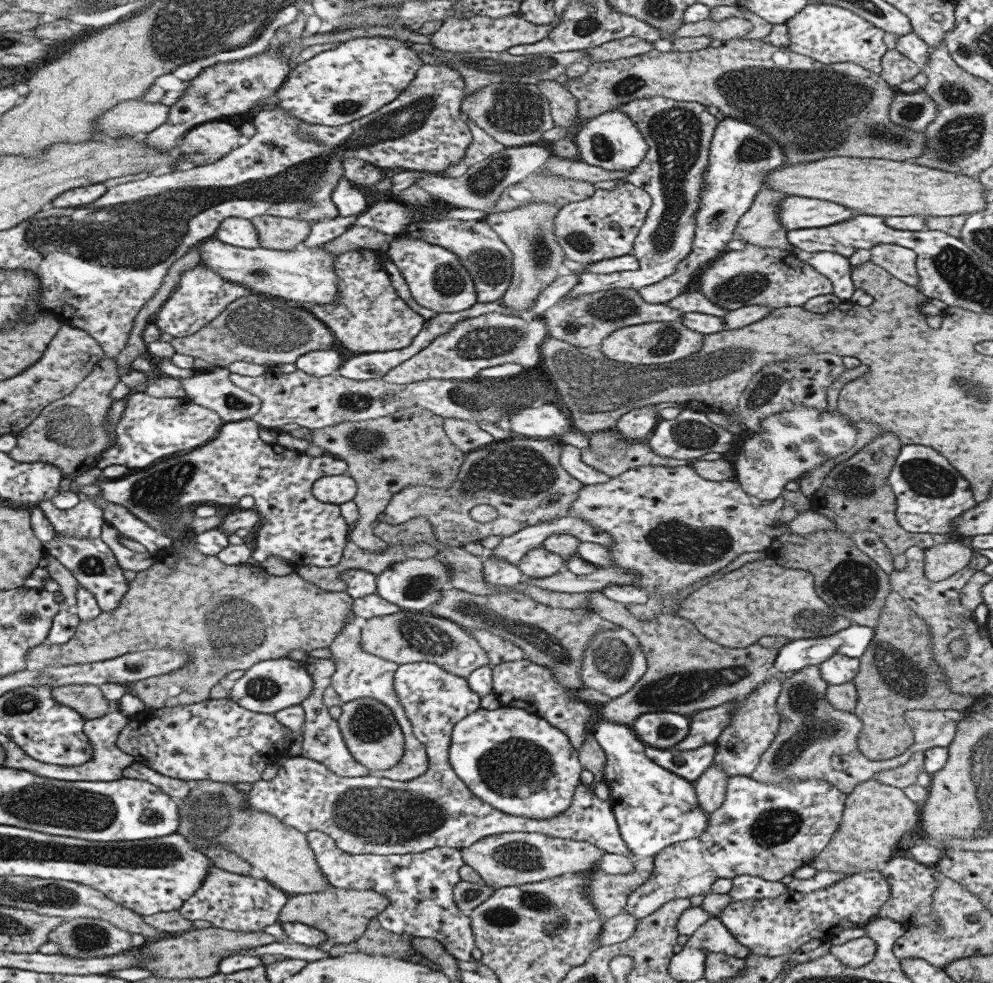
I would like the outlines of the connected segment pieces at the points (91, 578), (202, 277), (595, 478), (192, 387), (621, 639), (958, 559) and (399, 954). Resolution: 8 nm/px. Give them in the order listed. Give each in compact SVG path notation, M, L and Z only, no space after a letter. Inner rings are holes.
M63 536L54 537L44 544L44 553L54 556L60 564L63 564L72 576L76 578L82 588L91 591L97 600L102 613L114 610L129 589L129 582L124 578L122 569L117 563L117 558L112 549L100 538L87 539L80 537Z
M198 264L194 268L185 270L177 281L173 293L164 301L158 313L158 326L161 333L169 334L175 338L183 338L195 334L203 326L215 320L224 309L236 299L250 296L254 292L240 284L234 284L224 280L205 264Z
M564 444L562 452L560 452L560 464L564 470L585 485L608 482L611 478L607 474L599 472L582 462L581 452L582 450L576 446Z
M216 367L212 371L196 371L194 376L180 379L181 388L188 400L213 410L225 423L251 419L261 409L260 400L252 395L252 392L235 386L230 380L230 373L232 372L226 367Z
M626 628L602 630L591 641L584 651L581 679L583 686L594 688L611 699L628 692L647 671L647 660L637 634Z
M962 538L938 544L923 552L925 576L930 580L944 580L967 566L973 552Z
M375 917L370 919L361 938L352 943L338 944L327 948L327 953L330 957L354 952L391 954L400 959L415 961L416 964L432 966L431 960L420 954L414 947L414 941L414 938L408 934L395 934L382 928L380 921Z

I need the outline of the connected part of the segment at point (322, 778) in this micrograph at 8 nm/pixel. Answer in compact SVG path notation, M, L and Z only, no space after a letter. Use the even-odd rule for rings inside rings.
M431 662L401 664L394 673L394 688L405 715L410 719L414 736L424 745L429 758L428 770L418 778L406 782L390 780L372 773L361 777L344 777L334 774L326 766L303 756L283 755L276 762L279 765L275 778L270 781L256 781L248 792L246 806L256 812L272 814L284 826L296 828L304 834L311 831L322 832L335 841L335 846L348 854L359 855L405 855L419 853L436 847L463 849L472 846L486 836L514 832L536 832L545 836L565 840L586 842L606 853L634 857L624 844L612 804L596 797L593 786L580 783L572 797L572 804L560 816L552 820L532 820L522 816L510 816L490 807L477 799L476 795L454 772L449 761L449 746L454 725L469 714L481 708L481 697L467 683L467 679L456 676L441 666Z

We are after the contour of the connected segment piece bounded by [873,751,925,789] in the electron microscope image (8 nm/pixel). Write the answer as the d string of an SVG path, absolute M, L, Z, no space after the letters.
M918 751L908 759L906 764L901 764L896 768L875 772L873 774L873 779L879 780L880 784L887 784L888 786L903 789L917 783L917 775L925 771L924 763L923 752Z

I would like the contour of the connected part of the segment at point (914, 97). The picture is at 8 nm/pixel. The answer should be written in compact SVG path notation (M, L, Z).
M923 90L916 93L899 92L889 108L890 121L910 130L924 130L937 118L937 106Z

